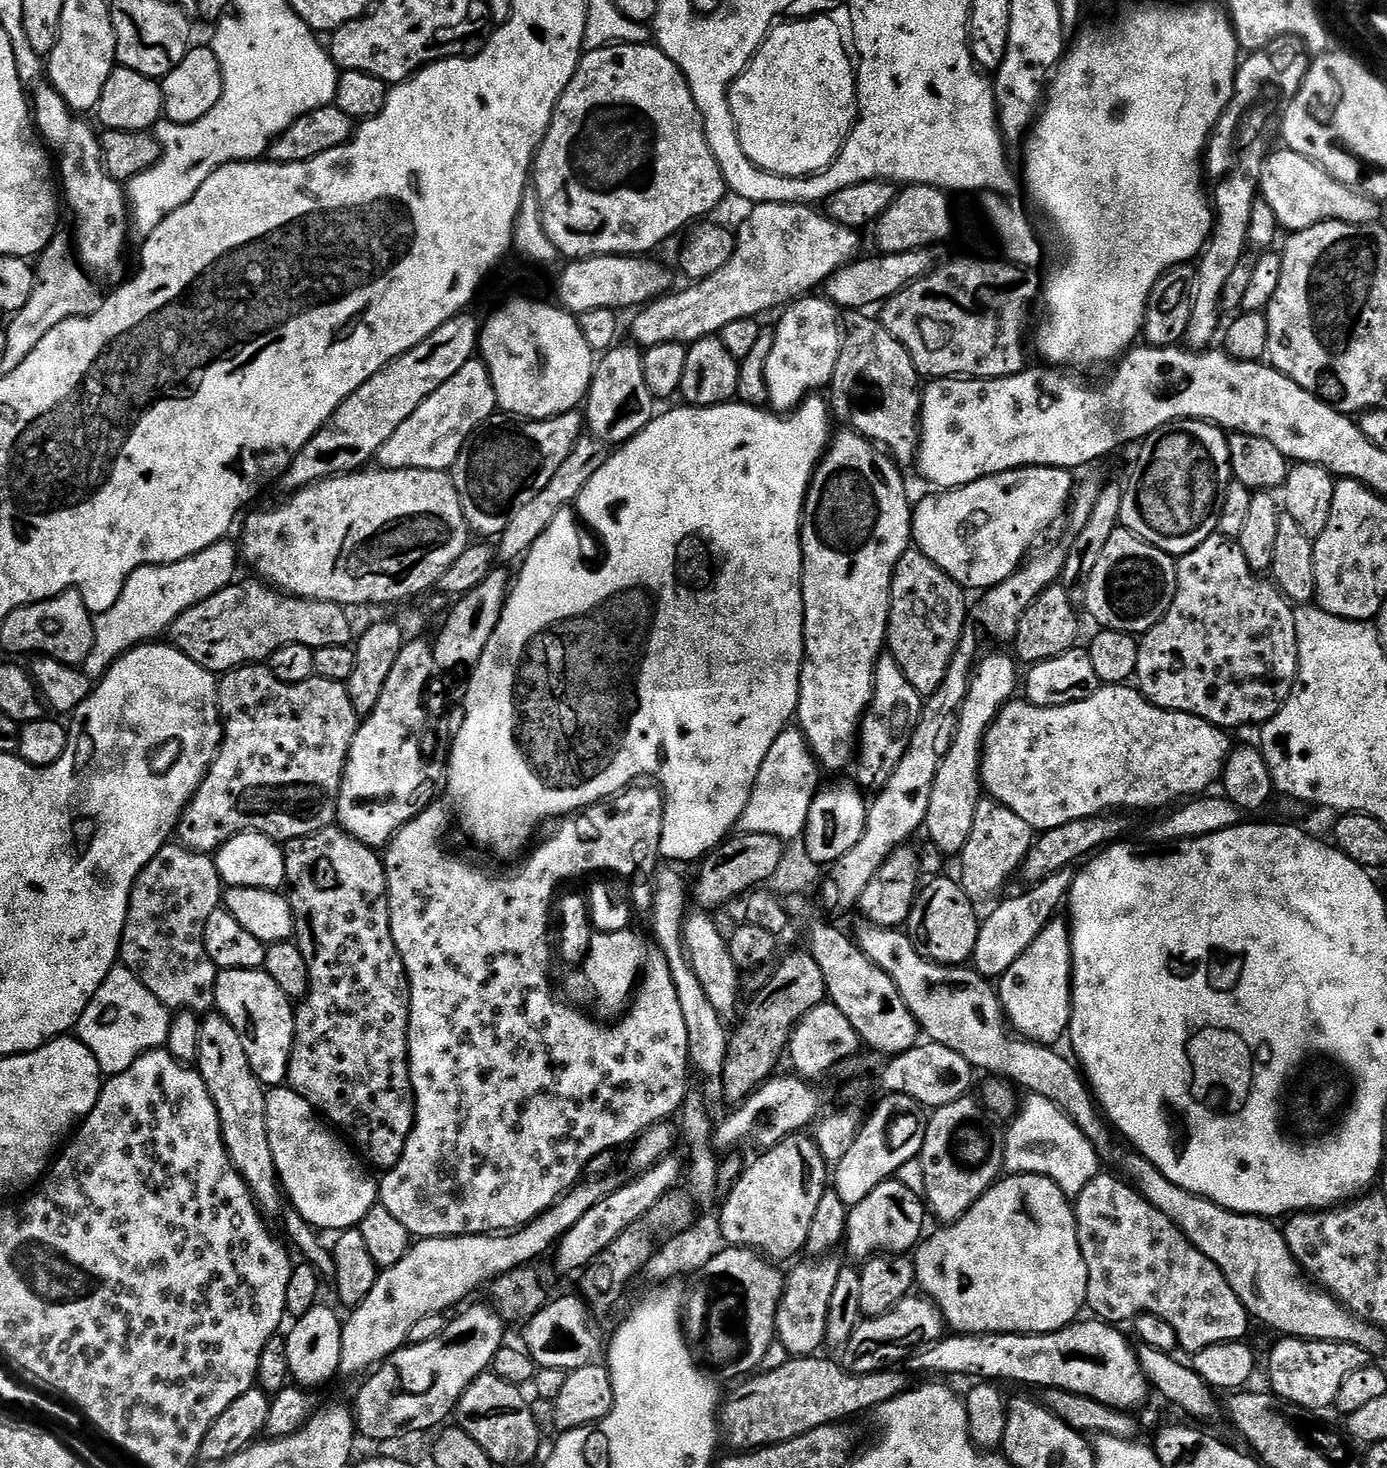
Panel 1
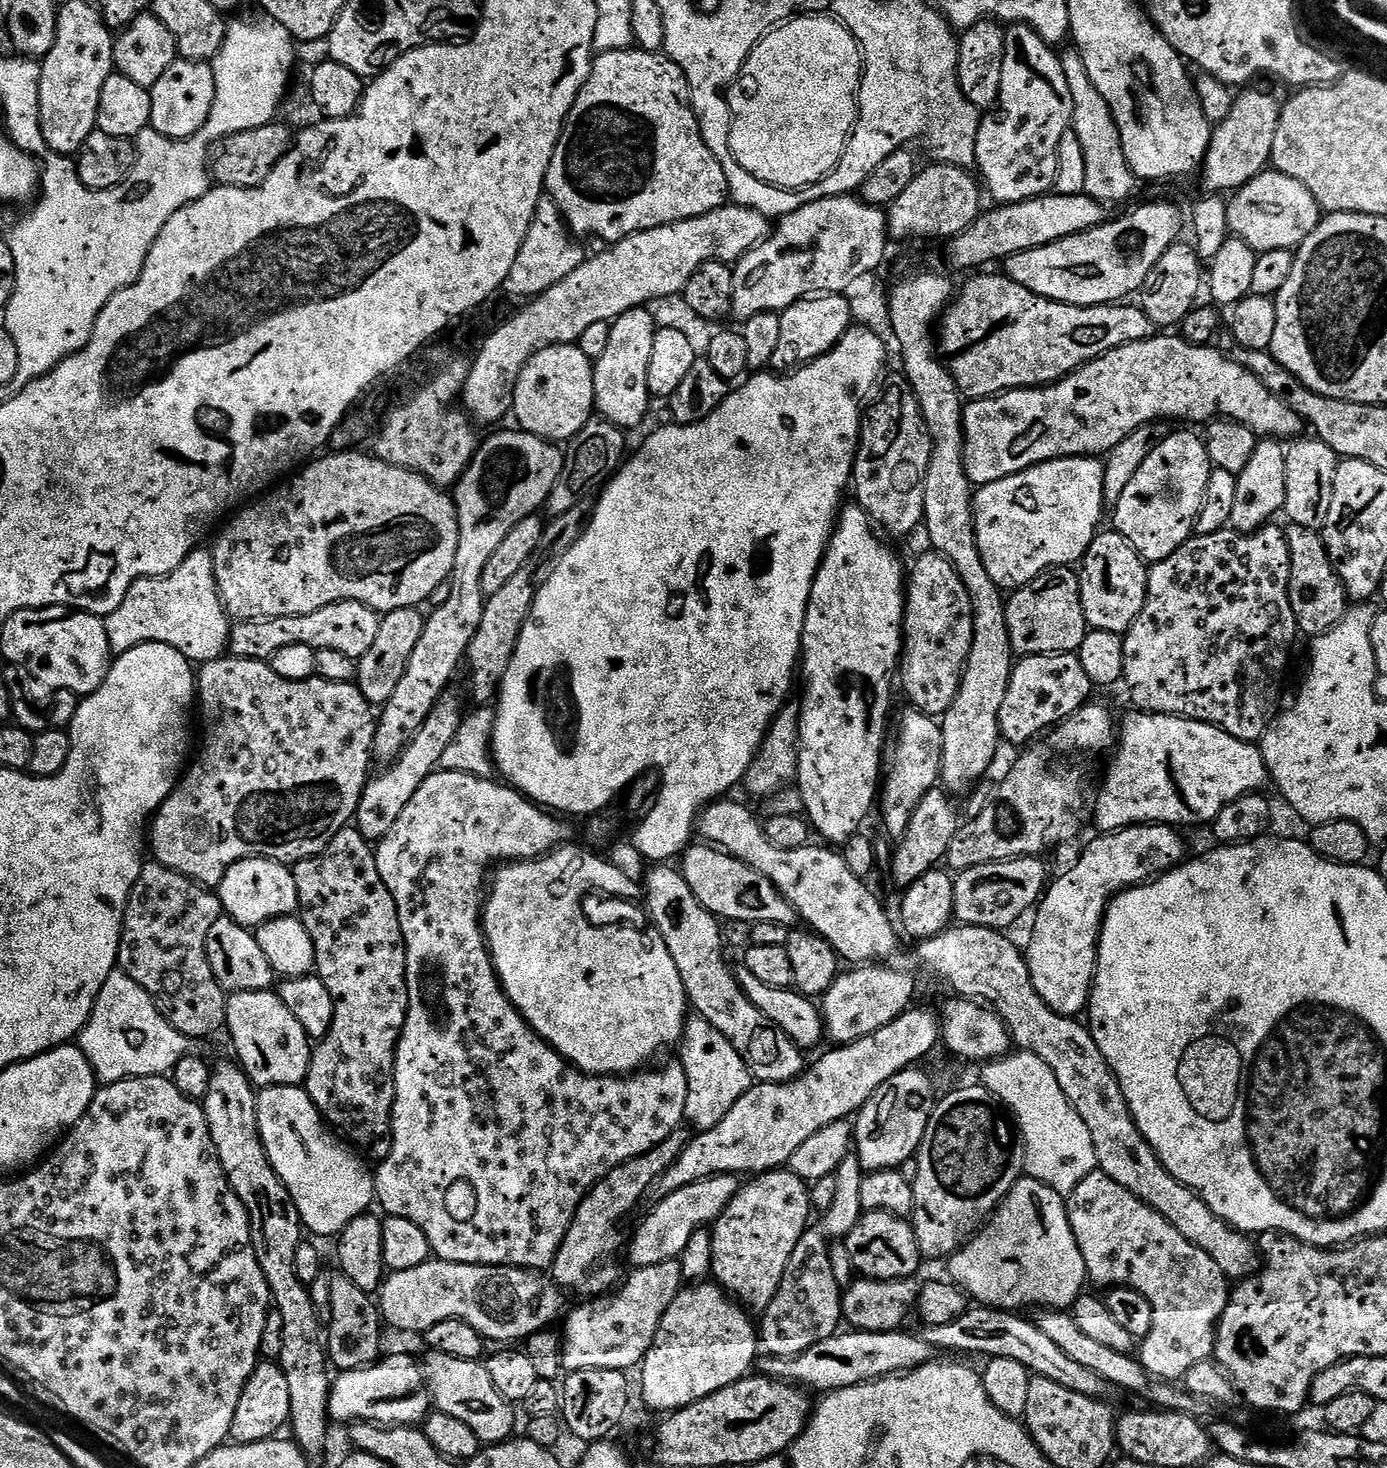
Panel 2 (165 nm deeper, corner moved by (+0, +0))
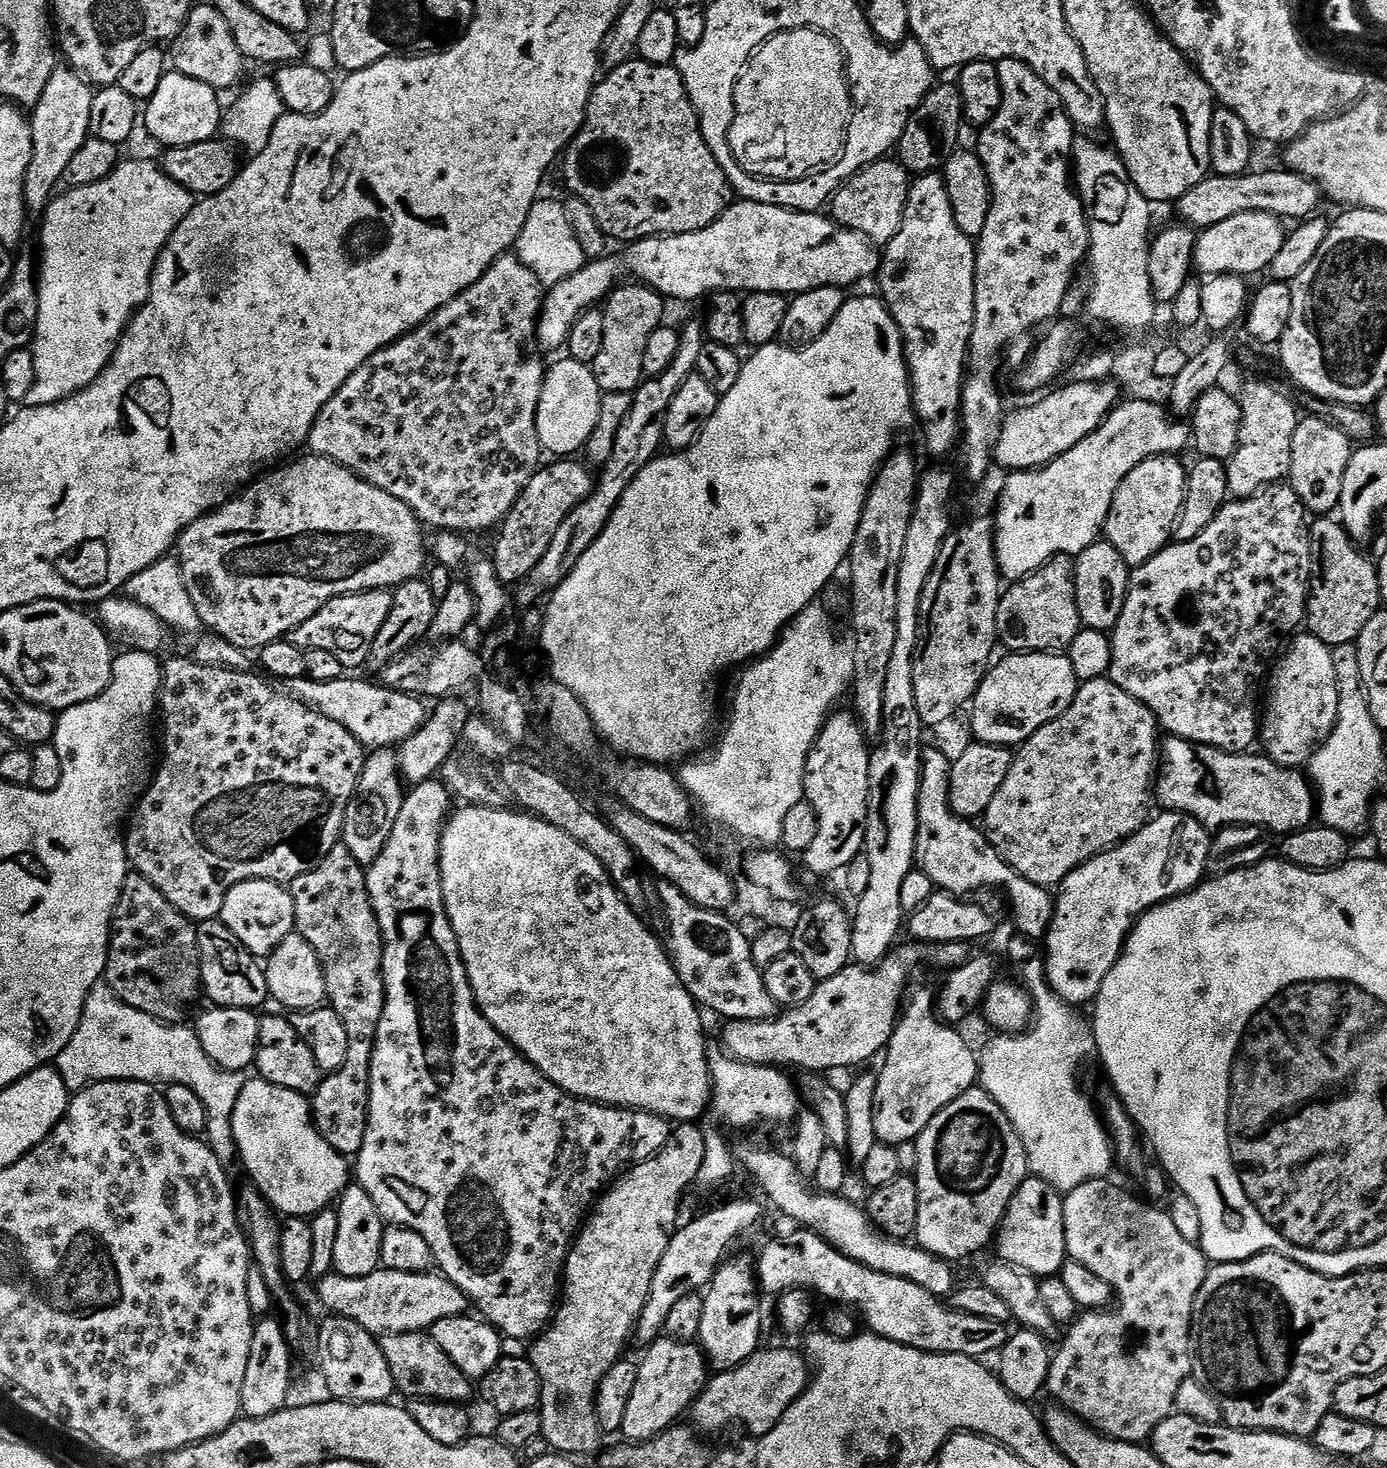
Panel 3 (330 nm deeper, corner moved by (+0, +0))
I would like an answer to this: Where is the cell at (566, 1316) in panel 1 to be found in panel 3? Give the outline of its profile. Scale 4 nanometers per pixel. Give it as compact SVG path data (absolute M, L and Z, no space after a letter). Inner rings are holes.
M734 1200L721 1208L712 1208L701 1214L697 1220L681 1223L672 1234L672 1241L662 1254L662 1262L658 1262L658 1270L650 1282L650 1294L646 1298L644 1312L640 1315L635 1335L640 1336L641 1345L647 1346L653 1340L661 1339L667 1326L670 1310L677 1305L678 1300L688 1293L699 1293L707 1289L716 1276L720 1265L729 1259L733 1251L732 1243L743 1232L748 1232L760 1220L760 1208L752 1200Z

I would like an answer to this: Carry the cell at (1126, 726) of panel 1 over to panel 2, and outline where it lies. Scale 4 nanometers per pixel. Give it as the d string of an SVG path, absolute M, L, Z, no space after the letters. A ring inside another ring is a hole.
M1132 710L1125 720L1121 719L1118 724L1118 739L1114 745L1114 757L1116 761L1108 768L1108 777L1104 780L1104 785L1100 788L1100 793L1096 796L1096 824L1100 827L1101 833L1117 832L1123 828L1132 828L1135 824L1171 824L1181 826L1180 824L1204 824L1211 825L1213 820L1218 818L1218 814L1230 802L1249 794L1256 794L1261 791L1260 788L1265 783L1269 783L1270 777L1268 767L1262 758L1259 747L1255 743L1239 740L1226 730L1222 730L1216 724L1207 724L1201 720L1188 720L1185 716L1163 716L1157 712L1141 712Z

